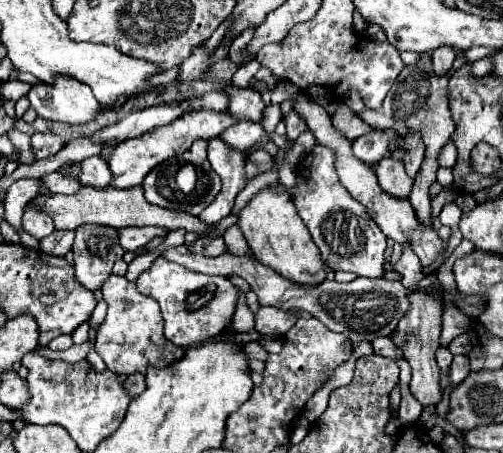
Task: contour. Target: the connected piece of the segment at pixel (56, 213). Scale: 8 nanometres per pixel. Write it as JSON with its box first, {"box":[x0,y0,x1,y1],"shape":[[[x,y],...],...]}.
{"box":[30,186,210,234],"shape":[[[82,186],[78,194],[64,196],[64,194],[48,194],[48,196],[38,196],[30,202],[34,208],[42,210],[54,220],[54,226],[58,230],[76,230],[80,224],[102,224],[102,226],[112,226],[112,228],[126,228],[126,226],[162,226],[168,230],[178,230],[186,228],[188,232],[196,234],[206,234],[210,230],[208,224],[202,224],[200,218],[190,216],[186,212],[172,212],[172,210],[162,210],[158,206],[150,206],[144,198],[142,186],[118,190],[118,188],[94,188],[94,186]]]}

